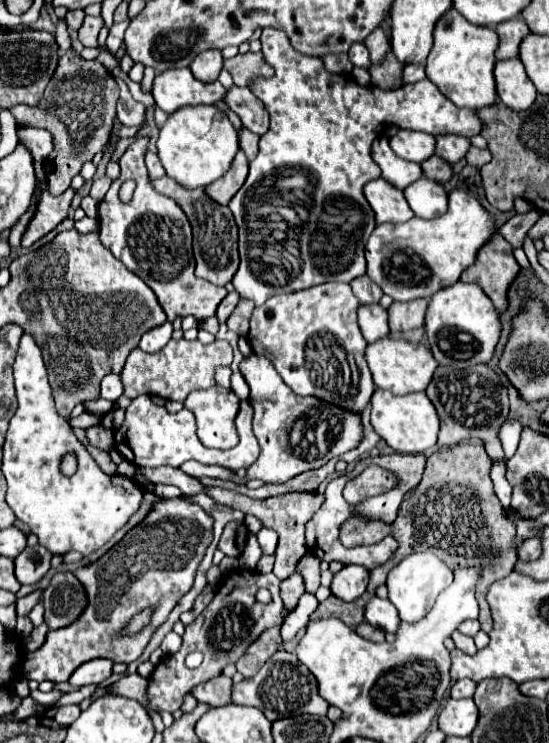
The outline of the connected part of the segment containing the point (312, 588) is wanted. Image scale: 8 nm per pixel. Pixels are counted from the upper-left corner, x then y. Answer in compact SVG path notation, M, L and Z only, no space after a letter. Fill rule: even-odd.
M308 553L298 561L296 571L304 577L304 589L308 593L316 593L320 585L320 561L318 557L310 557Z

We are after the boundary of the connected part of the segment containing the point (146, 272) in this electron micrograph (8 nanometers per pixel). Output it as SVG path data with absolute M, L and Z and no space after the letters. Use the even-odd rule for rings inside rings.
M136 137L130 149L120 159L120 177L112 183L108 193L98 205L98 223L100 223L100 241L106 249L112 251L130 271L134 271L158 297L168 321L176 317L194 315L198 321L204 321L216 313L218 303L224 299L226 289L216 287L208 281L202 281L194 275L194 255L192 255L192 229L178 207L176 201L156 193L148 181L148 169L144 165L146 137ZM122 179L134 179L136 191L132 203L120 203L118 189Z

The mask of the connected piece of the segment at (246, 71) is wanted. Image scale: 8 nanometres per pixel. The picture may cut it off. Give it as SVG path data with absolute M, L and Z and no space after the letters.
M261 52L246 53L246 55L236 55L232 59L224 59L224 67L234 79L234 85L244 87L252 77L270 77L274 69L264 61Z

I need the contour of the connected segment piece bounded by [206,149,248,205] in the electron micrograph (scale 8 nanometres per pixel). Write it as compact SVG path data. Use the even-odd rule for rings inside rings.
M240 149L240 151L236 153L230 169L228 169L218 181L206 185L206 193L208 193L214 201L218 201L218 203L222 203L222 205L228 205L230 199L236 195L236 191L244 185L246 175L248 175L248 159L246 159L244 151Z

